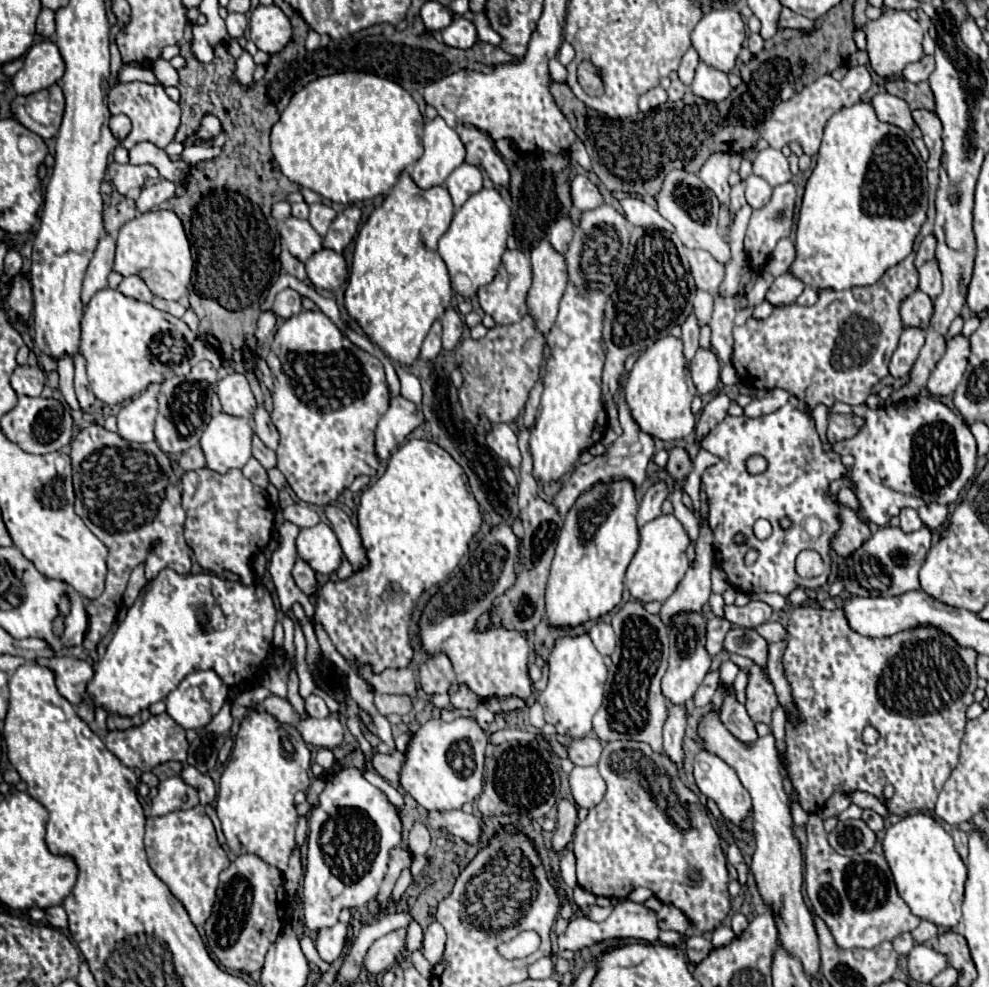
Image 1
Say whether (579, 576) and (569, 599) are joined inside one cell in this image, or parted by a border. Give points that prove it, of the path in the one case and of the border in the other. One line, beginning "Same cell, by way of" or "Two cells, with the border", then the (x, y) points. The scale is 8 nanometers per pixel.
Same cell, by way of (571, 588)

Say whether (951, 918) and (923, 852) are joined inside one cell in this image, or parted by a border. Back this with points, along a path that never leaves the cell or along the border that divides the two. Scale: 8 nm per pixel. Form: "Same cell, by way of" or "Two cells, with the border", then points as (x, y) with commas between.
Same cell, by way of (931, 886)

